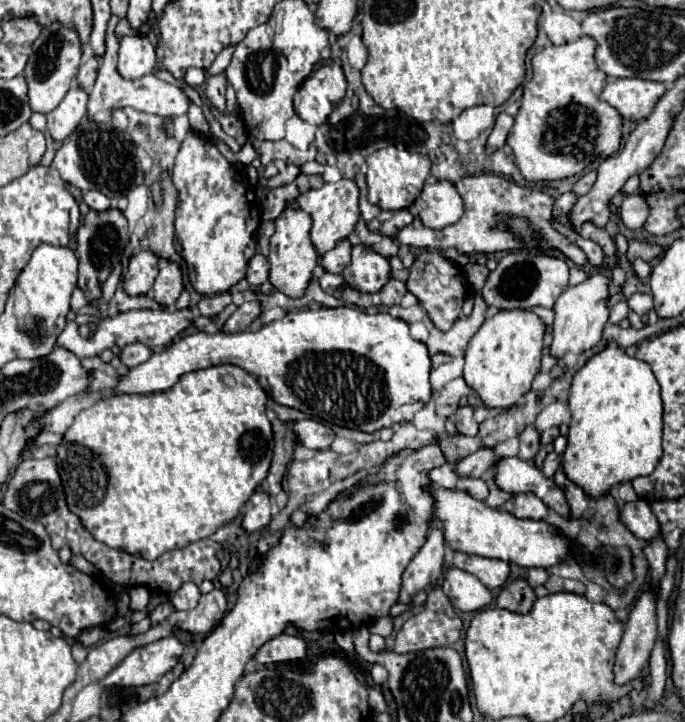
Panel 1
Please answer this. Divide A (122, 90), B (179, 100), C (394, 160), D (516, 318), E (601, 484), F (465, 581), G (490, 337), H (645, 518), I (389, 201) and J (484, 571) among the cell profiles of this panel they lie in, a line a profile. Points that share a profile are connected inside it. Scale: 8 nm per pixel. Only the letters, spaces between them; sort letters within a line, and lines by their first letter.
A B
C I
D G
E
F
H
J

